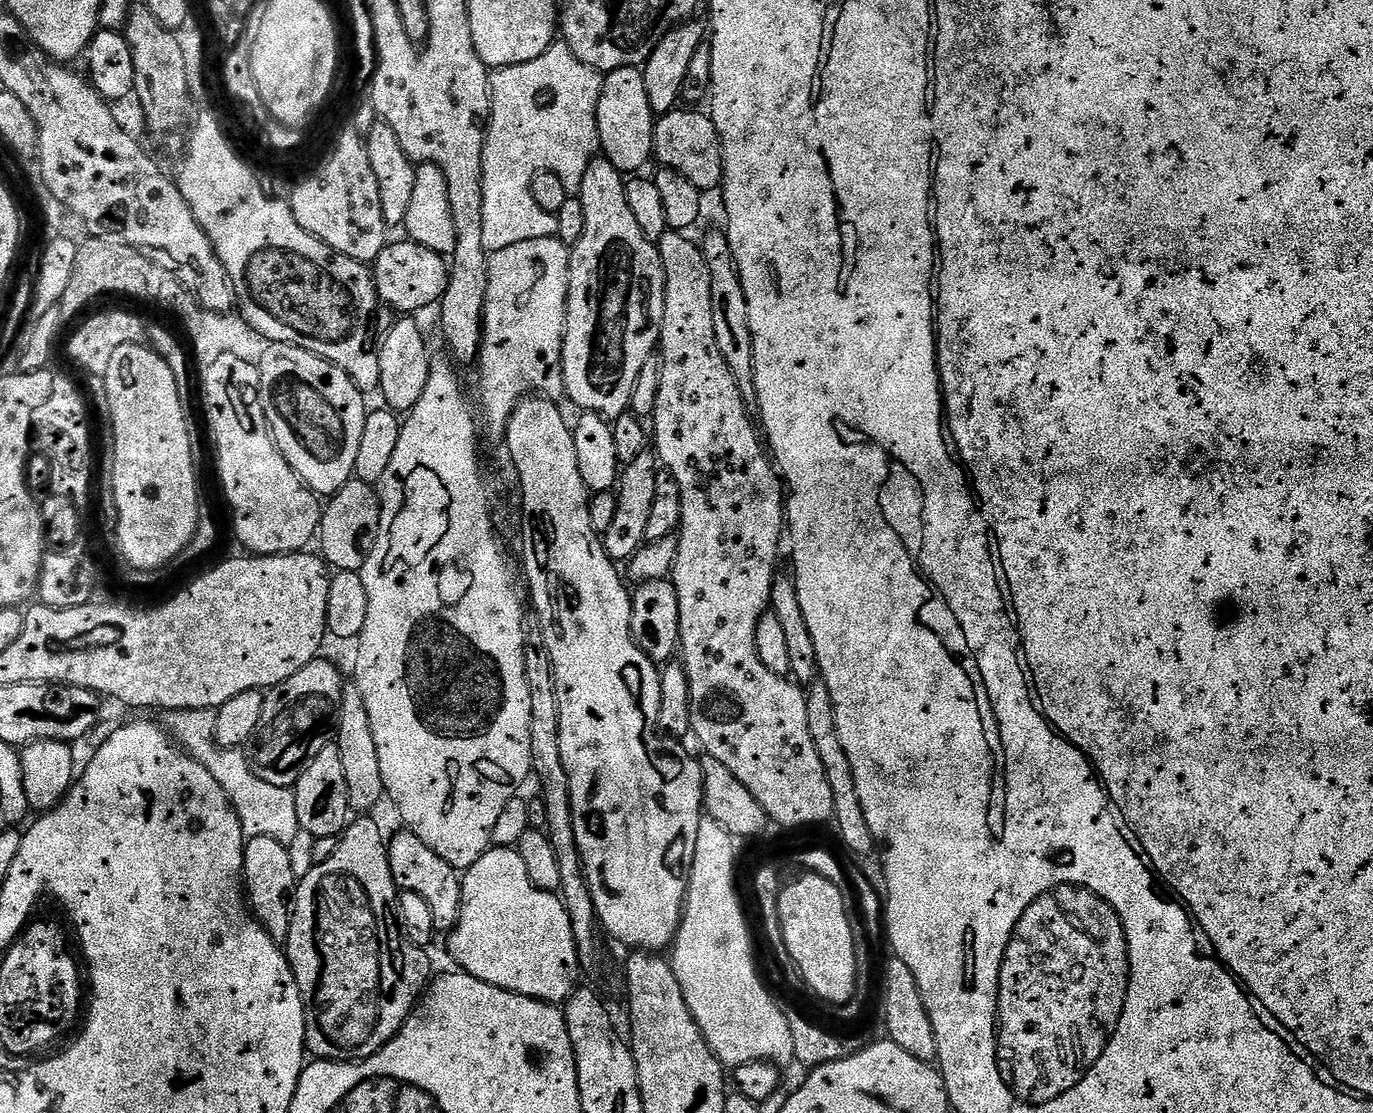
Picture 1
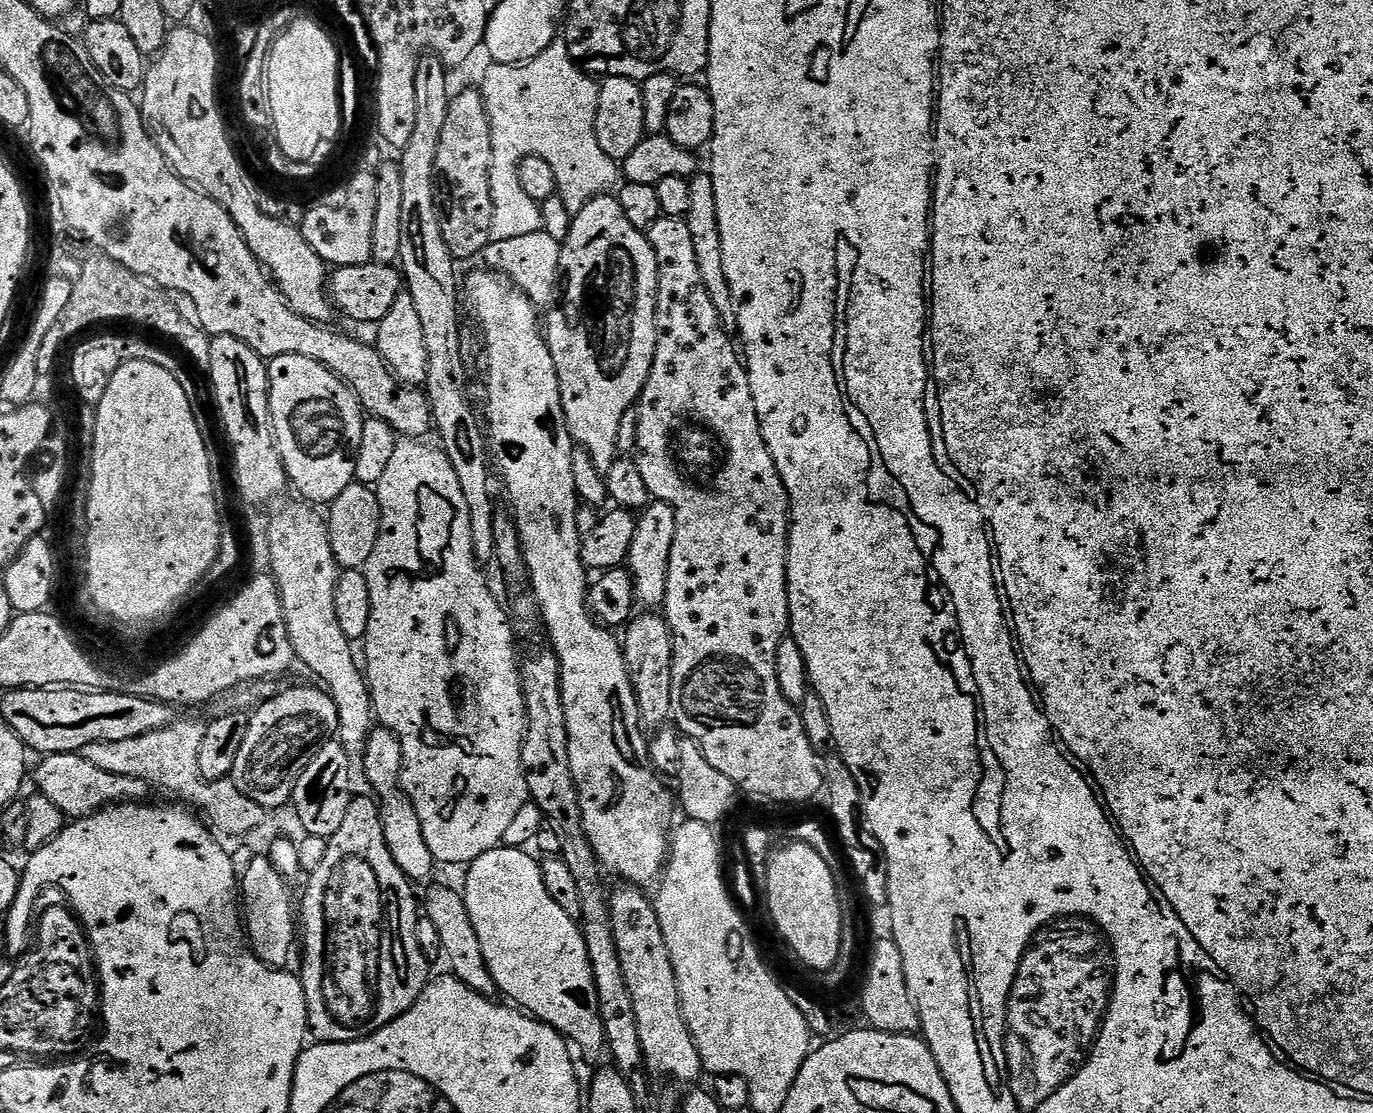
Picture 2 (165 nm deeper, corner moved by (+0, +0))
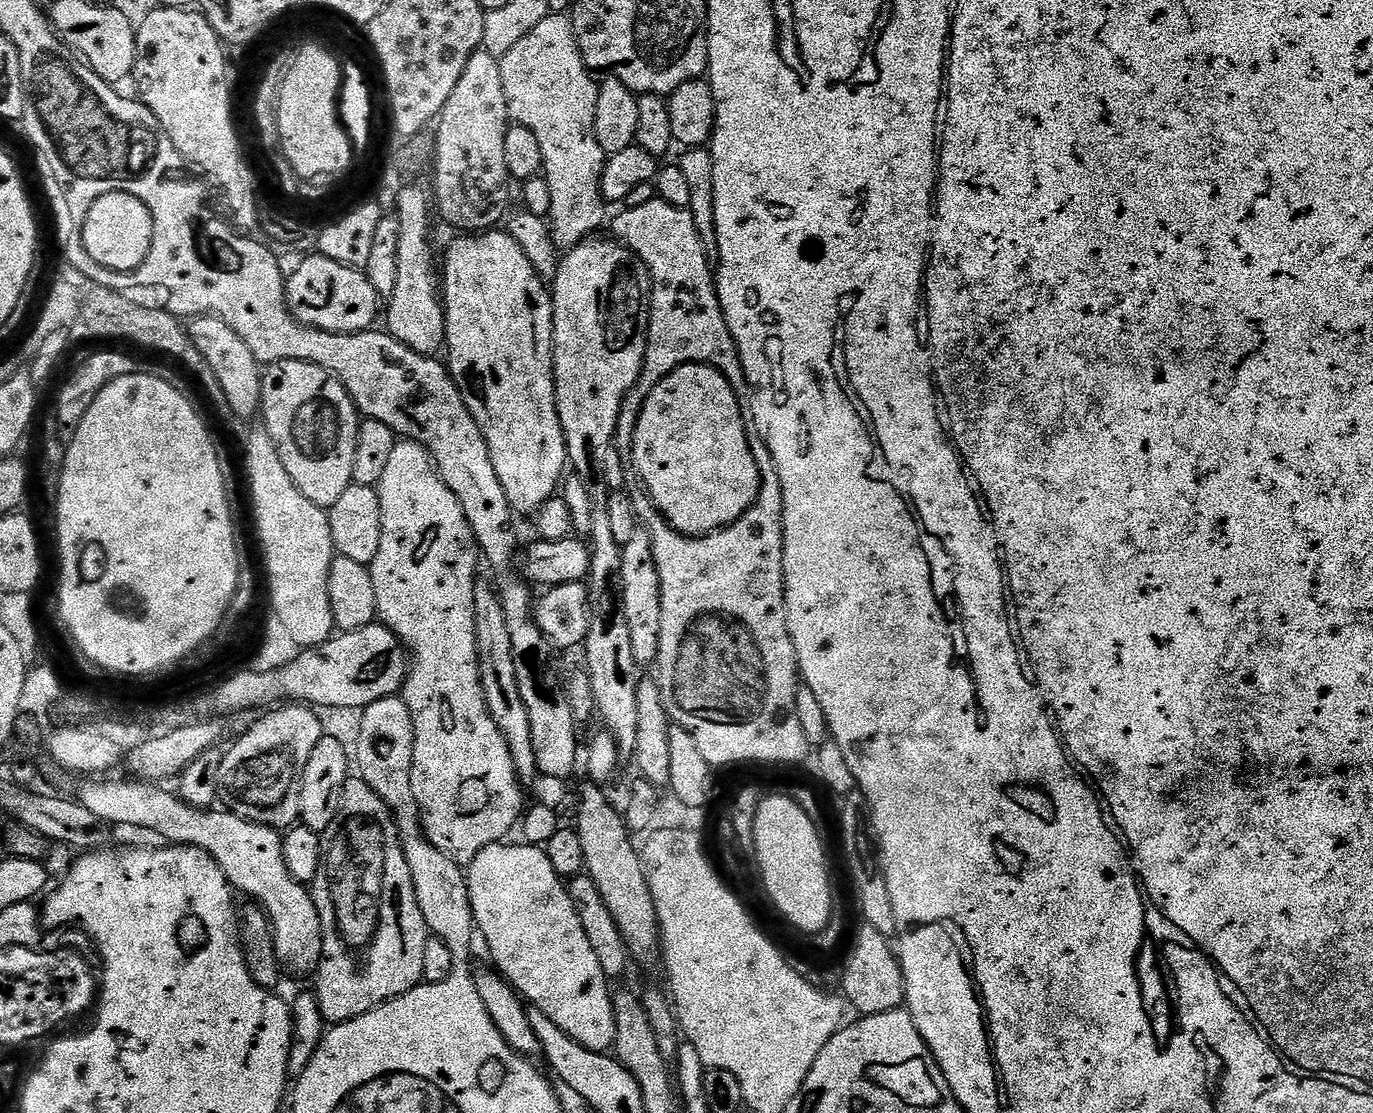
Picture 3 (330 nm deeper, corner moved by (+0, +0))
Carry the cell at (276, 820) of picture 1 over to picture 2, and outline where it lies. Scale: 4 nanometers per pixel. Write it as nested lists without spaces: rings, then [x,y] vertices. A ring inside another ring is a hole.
[[[176,718],[165,728],[147,732],[136,738],[103,740],[91,744],[82,750],[82,755],[99,769],[106,770],[108,774],[144,779],[153,789],[165,788],[166,791],[176,795],[173,797],[183,798],[193,809],[203,813],[226,835],[244,836],[247,832],[263,826],[266,809],[258,806],[258,802],[246,798],[246,794],[242,794],[242,790],[238,790],[238,786],[230,778],[211,782],[206,782],[202,778],[198,770],[198,750],[202,738],[206,738],[207,729],[208,724],[205,721]]]

